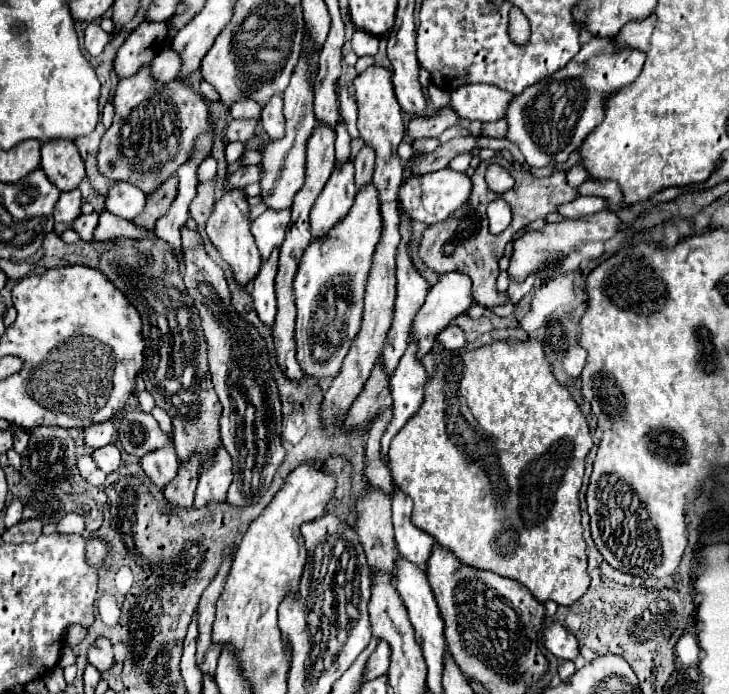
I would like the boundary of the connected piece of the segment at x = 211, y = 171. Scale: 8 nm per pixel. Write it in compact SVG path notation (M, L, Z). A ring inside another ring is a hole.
M208 156L198 168L198 178L200 178L200 182L204 182L204 180L210 180L214 176L216 176L216 160L212 156Z

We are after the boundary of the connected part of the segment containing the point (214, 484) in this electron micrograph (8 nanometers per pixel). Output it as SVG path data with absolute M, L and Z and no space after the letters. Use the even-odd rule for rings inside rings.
M220 446L214 464L204 472L200 472L194 508L200 510L210 504L226 502L226 492L230 488L230 482L232 482L232 460L224 450L224 446Z

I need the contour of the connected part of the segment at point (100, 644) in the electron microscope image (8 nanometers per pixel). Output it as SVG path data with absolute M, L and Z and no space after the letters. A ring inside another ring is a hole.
M106 638L96 640L96 642L90 646L90 650L88 650L88 662L90 662L96 670L100 670L102 674L108 672L108 670L114 666L114 652L112 652L110 640L106 640Z

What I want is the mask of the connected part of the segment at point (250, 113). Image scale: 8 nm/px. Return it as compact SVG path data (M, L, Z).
M240 100L230 106L230 114L232 118L258 118L260 108L262 106L256 104L254 100Z

